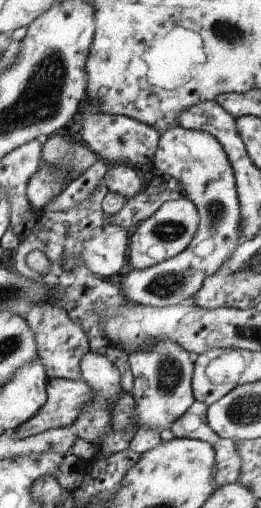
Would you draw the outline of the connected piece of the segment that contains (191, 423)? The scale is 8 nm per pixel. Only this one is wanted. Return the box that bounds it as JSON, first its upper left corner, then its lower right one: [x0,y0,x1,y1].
[171,400,219,444]

